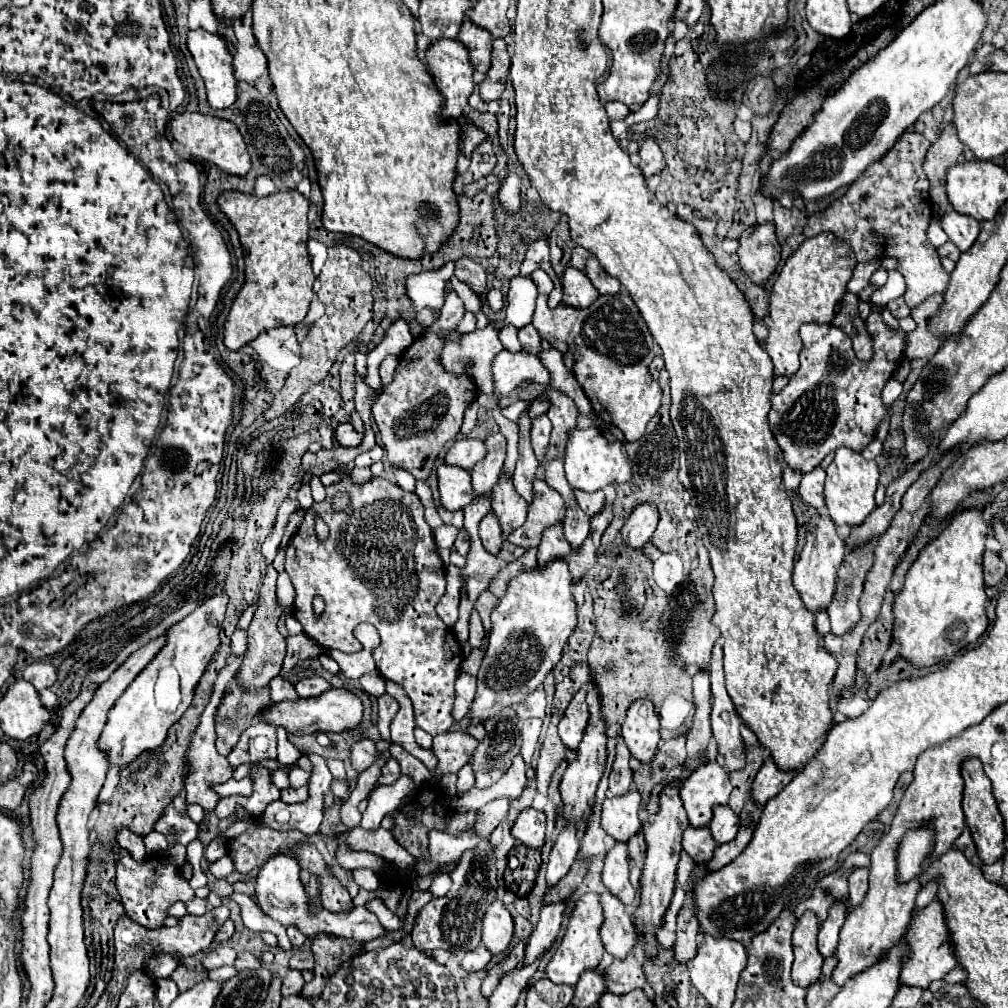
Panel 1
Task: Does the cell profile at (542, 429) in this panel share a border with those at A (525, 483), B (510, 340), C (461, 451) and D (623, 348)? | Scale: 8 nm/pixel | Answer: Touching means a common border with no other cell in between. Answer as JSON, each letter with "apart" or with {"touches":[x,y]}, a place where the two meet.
{"A":{"touches":[531,444]},"B":"apart","C":"apart","D":"apart"}

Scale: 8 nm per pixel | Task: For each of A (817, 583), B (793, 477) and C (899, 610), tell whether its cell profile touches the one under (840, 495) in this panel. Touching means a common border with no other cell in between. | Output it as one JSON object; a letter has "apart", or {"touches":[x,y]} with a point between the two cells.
{"A":{"touches":[833,521]},"B":"apart","C":"apart"}

